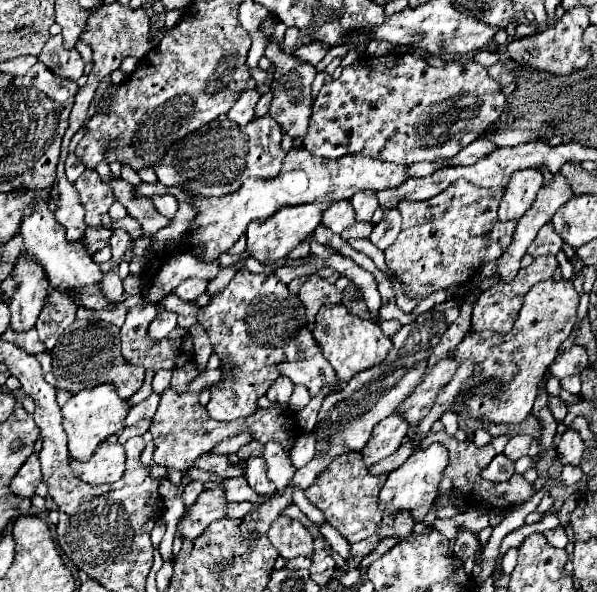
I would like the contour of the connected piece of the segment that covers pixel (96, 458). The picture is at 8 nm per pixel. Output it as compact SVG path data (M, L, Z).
M110 435L100 447L96 447L90 461L74 461L72 459L72 473L84 479L86 483L102 485L102 483L116 483L124 475L124 447L118 443L116 435Z

